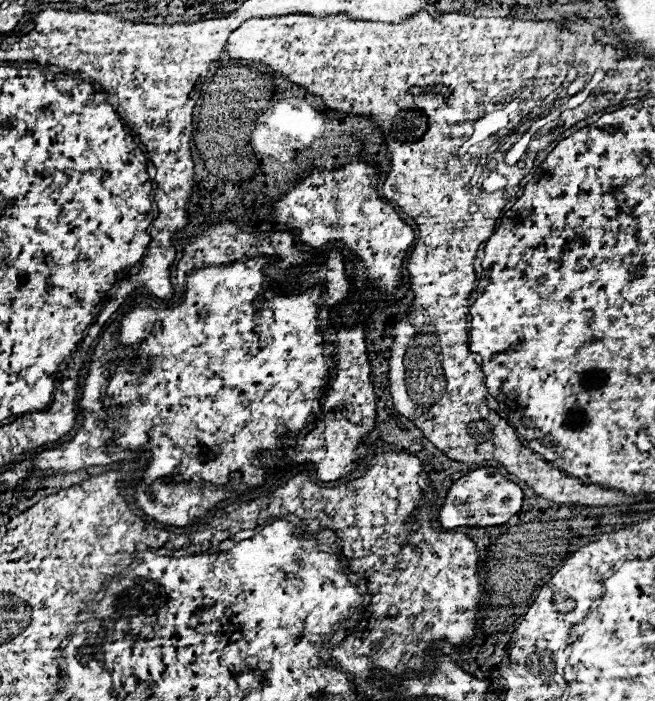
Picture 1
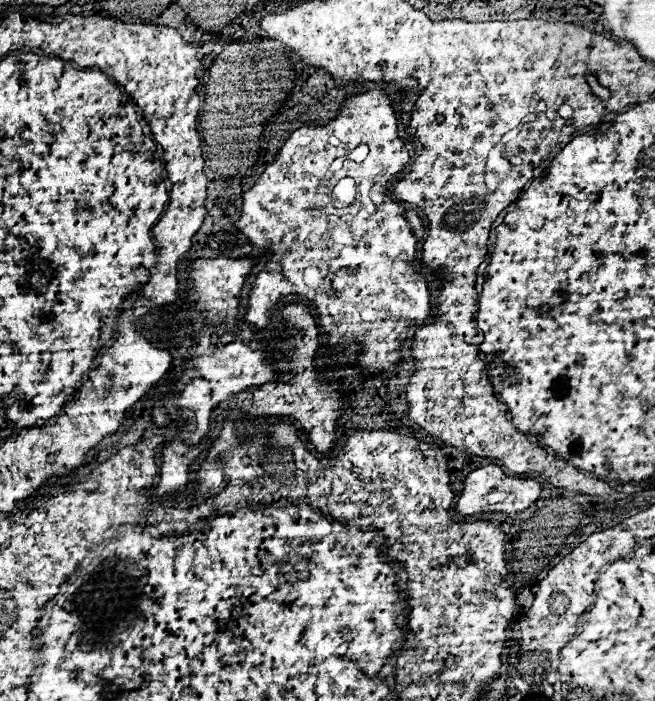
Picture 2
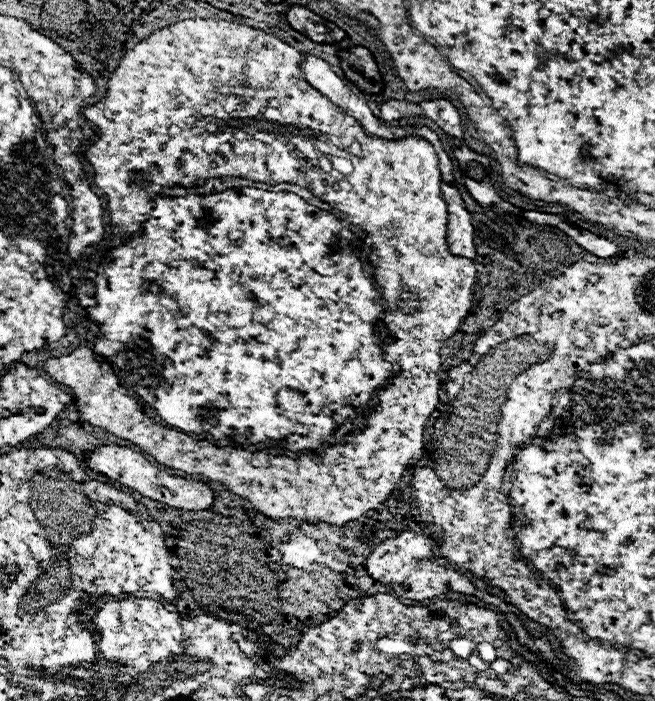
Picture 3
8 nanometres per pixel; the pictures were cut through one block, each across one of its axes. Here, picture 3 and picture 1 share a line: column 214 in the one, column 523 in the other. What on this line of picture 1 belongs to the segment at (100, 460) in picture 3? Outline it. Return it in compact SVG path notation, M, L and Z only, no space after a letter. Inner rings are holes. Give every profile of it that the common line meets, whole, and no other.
M484 466L478 470L472 470L470 474L456 480L438 512L438 522L442 528L458 528L458 526L500 526L506 520L510 520L514 514L520 512L522 506L522 488L510 480L506 480L496 468Z

